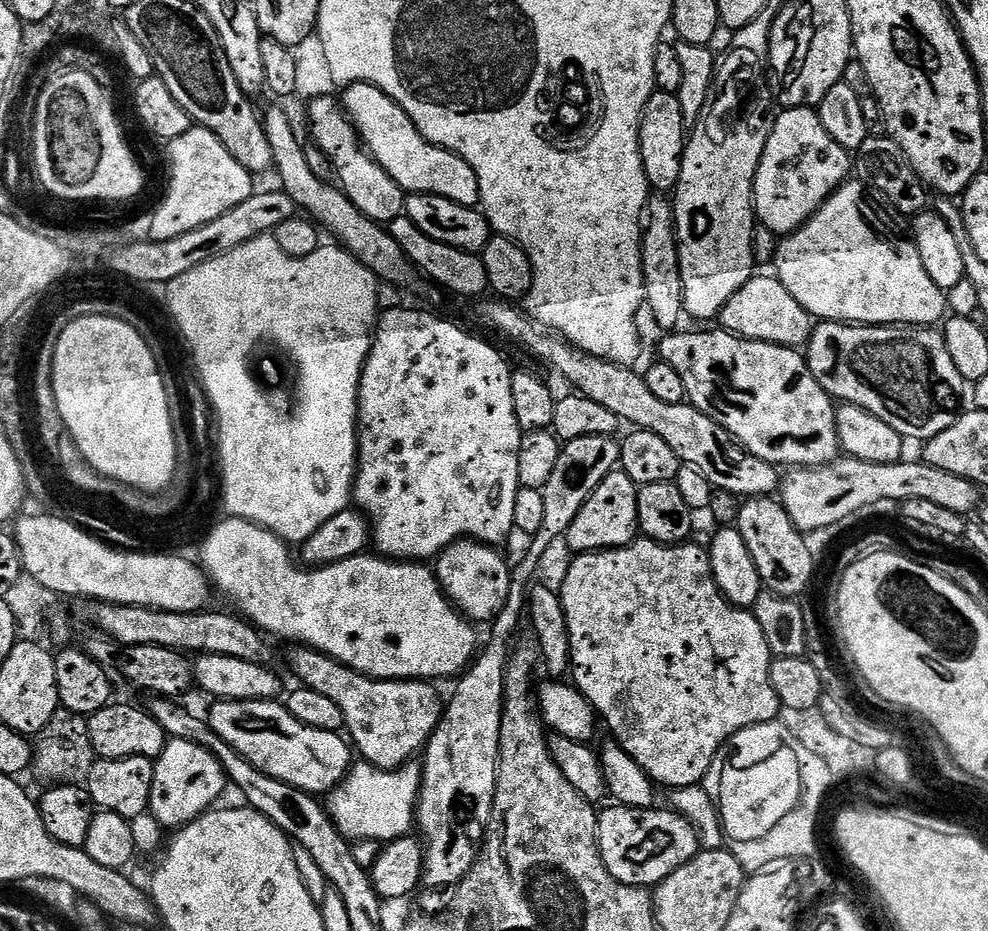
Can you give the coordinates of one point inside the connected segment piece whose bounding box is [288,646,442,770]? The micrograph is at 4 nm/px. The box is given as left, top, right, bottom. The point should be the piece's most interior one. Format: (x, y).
(389, 720)

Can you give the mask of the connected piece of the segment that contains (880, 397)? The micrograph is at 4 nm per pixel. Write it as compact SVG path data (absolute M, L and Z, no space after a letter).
M820 322L813 327L812 336L807 342L806 359L808 361L808 368L812 372L812 377L826 389L833 401L853 404L862 410L866 410L870 414L874 414L874 418L882 418L882 422L886 422L886 426L894 426L894 430L898 430L898 434L907 438L909 441L920 440L919 442L926 442L930 438L934 438L938 434L950 430L950 426L954 426L954 422L962 414L960 403L962 403L963 400L966 400L966 382L958 374L954 362L950 359L950 353L946 348L946 342L944 341L943 335L941 335L939 331L933 330L931 327L853 326L843 322Z

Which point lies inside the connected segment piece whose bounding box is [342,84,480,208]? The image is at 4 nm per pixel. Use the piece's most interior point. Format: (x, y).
(419, 167)

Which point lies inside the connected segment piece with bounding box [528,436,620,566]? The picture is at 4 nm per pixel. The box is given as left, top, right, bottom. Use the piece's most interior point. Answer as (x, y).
(583, 463)

